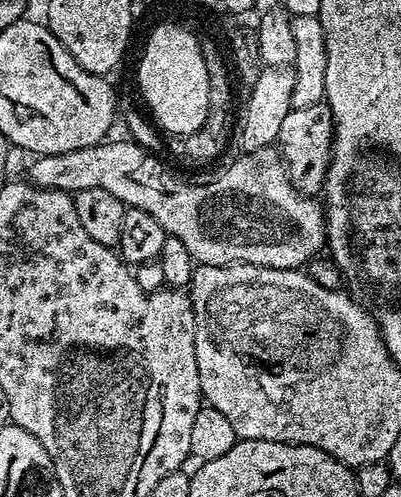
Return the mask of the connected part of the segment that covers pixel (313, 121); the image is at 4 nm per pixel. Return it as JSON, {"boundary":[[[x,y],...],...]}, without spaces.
{"boundary":[[[322,102],[315,106],[293,107],[287,118],[283,118],[283,126],[279,126],[275,147],[281,153],[281,163],[295,190],[302,196],[320,197],[325,187],[329,159],[333,157],[333,115],[329,105]]]}

